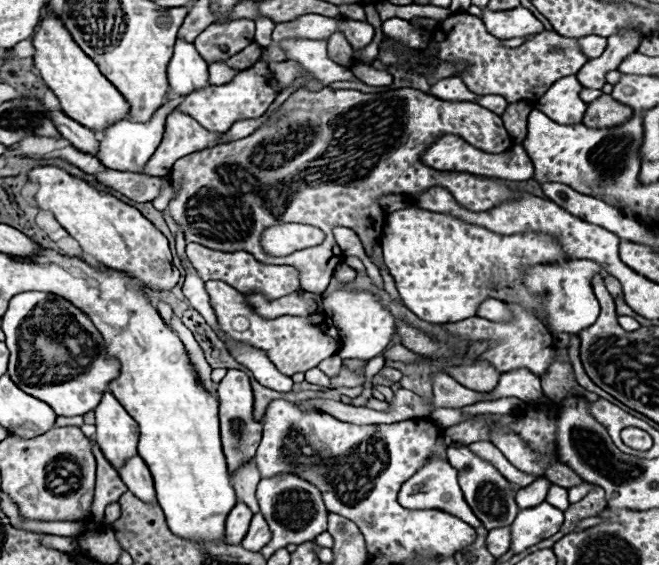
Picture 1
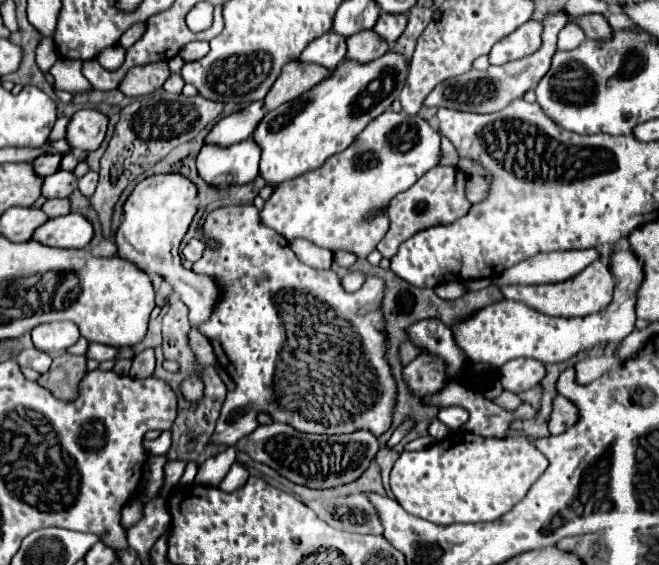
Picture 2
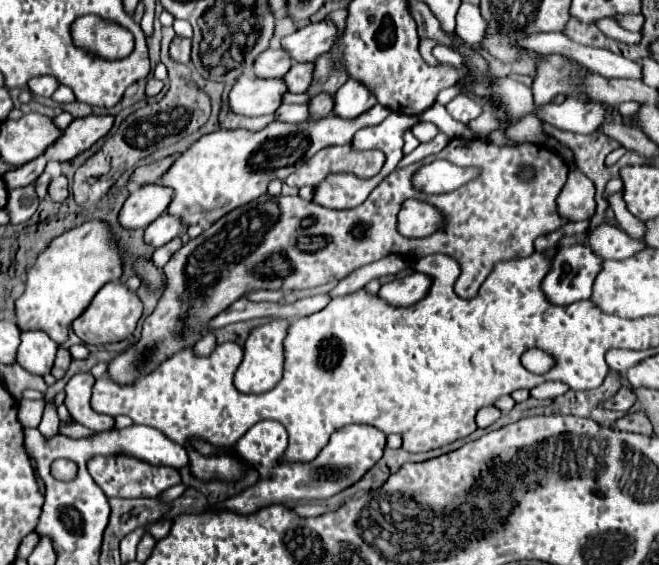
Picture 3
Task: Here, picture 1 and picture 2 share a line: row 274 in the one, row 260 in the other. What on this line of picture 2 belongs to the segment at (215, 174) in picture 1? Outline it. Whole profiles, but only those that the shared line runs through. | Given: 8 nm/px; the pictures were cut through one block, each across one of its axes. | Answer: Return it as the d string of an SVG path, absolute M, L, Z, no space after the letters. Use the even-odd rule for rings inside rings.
M292 240L290 248L298 256L298 260L304 262L306 266L312 266L312 268L318 268L318 270L328 270L330 264L332 264L332 254L324 248L310 244L308 240Z

